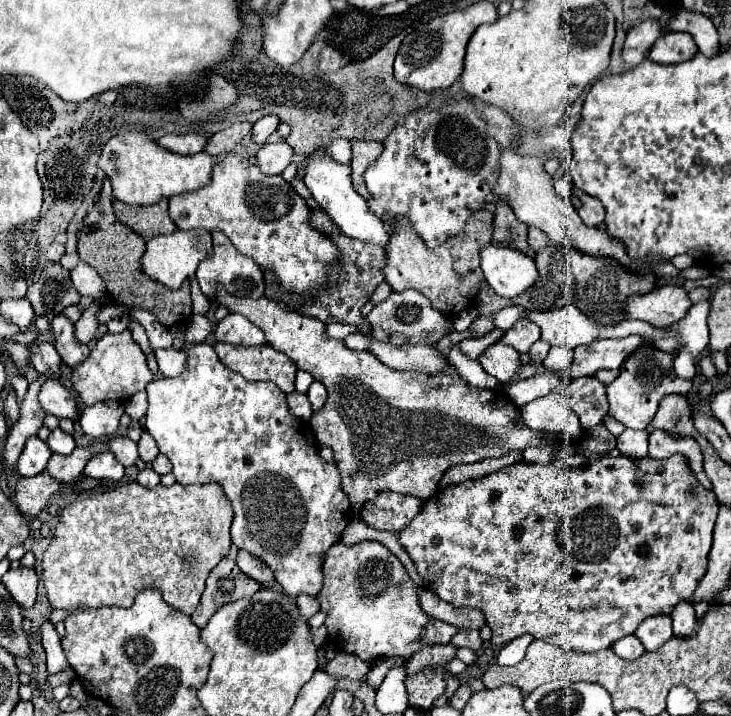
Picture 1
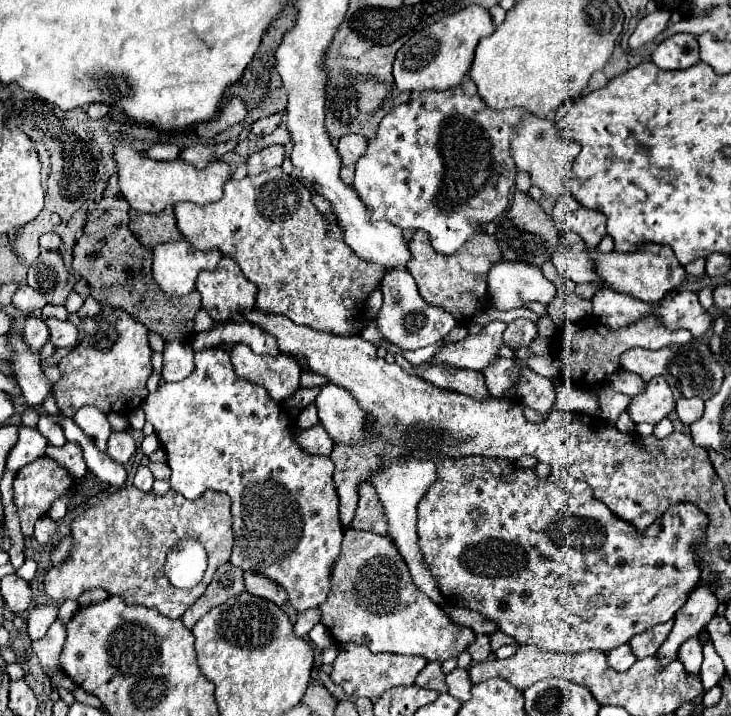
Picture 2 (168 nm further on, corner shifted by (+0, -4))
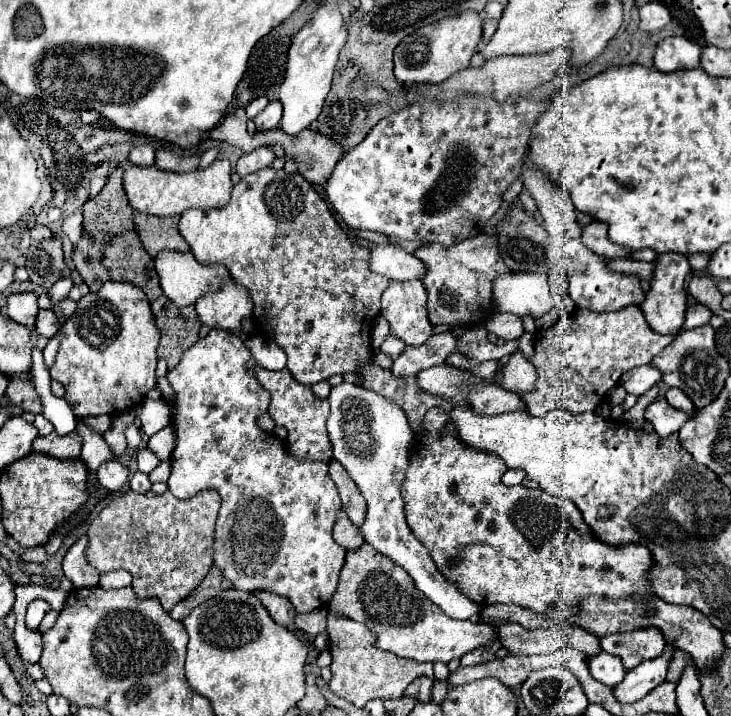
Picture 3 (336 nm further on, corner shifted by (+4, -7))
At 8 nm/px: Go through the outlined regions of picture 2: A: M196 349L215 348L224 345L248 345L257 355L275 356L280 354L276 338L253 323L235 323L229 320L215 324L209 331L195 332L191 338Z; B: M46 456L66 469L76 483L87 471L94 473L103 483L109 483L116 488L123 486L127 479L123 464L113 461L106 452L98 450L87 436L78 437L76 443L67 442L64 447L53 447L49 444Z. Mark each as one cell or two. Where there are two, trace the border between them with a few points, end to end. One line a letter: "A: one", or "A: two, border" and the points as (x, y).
A: one
B: two, border (76, 442), (83, 456), (89, 470)

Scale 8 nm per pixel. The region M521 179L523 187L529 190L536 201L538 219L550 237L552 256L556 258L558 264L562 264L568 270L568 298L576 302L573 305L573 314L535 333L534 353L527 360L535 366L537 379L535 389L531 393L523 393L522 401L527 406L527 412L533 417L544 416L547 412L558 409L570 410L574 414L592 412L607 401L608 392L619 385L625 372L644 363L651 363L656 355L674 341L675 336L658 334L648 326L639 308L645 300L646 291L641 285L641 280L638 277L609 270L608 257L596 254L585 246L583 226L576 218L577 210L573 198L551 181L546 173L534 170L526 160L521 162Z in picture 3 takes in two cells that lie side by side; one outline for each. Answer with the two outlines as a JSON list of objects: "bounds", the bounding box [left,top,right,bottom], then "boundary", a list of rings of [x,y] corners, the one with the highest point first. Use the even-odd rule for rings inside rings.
[{"bounds":[521,160,646,312],"boundary":[[[526,160],[521,162],[523,187],[529,190],[538,207],[537,216],[541,226],[550,237],[550,252],[558,264],[568,270],[568,298],[576,302],[574,308],[588,308],[595,312],[615,312],[627,306],[641,306],[646,288],[638,277],[609,270],[608,257],[589,250],[583,242],[583,226],[577,220],[573,198],[551,181],[546,173],[534,170]]]},{"bounds":[522,306,674,417],"boundary":[[[627,306],[615,312],[574,308],[570,316],[535,333],[534,353],[527,359],[535,366],[535,389],[522,394],[527,412],[539,417],[558,409],[574,414],[595,411],[607,401],[608,392],[619,385],[625,372],[651,363],[674,338],[652,330],[639,306]]]}]

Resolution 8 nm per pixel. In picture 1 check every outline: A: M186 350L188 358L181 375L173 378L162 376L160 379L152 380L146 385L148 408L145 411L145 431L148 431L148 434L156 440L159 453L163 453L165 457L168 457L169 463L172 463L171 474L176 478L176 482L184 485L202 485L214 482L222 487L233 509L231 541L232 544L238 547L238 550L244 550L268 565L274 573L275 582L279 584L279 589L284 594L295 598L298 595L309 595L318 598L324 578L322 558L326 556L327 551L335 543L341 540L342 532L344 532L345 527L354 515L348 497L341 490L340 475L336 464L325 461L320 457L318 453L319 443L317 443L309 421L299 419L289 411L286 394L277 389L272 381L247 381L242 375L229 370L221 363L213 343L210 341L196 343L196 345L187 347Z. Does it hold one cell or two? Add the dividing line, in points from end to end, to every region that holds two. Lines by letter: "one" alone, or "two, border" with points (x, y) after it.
A: one

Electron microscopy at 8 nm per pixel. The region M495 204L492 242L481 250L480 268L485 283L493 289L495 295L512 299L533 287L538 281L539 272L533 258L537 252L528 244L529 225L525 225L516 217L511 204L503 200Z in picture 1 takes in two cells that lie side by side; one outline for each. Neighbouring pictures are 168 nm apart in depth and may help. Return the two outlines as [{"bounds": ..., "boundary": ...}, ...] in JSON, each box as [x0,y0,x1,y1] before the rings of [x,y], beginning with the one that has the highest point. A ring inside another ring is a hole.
[{"bounds":[491,200,537,258],"boundary":[[[499,200],[495,204],[496,215],[493,216],[491,243],[517,249],[532,258],[536,256],[537,252],[528,244],[529,225],[525,225],[516,217],[507,201]]]},{"bounds":[480,243,539,299],"boundary":[[[490,243],[481,250],[480,268],[485,283],[495,295],[512,299],[533,287],[539,272],[534,258],[512,249]]]}]

